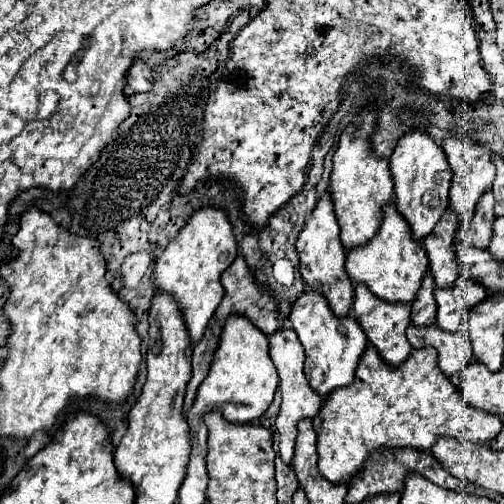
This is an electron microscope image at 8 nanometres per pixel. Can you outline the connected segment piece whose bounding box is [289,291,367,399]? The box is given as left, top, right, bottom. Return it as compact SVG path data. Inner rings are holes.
M315 291L303 293L293 303L289 321L305 349L305 377L311 389L325 399L331 391L351 385L355 379L355 367L359 363L359 357L367 349L367 337L359 323L353 317L335 317L321 293Z

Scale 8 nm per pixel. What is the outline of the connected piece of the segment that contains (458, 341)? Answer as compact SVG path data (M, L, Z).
M409 327L407 329L407 341L413 349L421 347L433 347L437 351L437 363L441 373L447 379L453 379L453 375L459 375L463 367L473 357L471 351L471 339L467 327L463 327L459 333L447 333L439 327Z

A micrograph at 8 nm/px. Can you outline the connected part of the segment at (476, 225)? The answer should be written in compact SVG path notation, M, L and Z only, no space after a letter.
M485 193L483 199L479 199L477 209L475 209L475 217L471 219L471 223L467 227L459 227L455 241L457 243L469 243L473 247L479 249L487 249L491 239L493 239L493 193Z

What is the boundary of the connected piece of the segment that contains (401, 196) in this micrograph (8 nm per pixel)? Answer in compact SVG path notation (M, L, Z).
M411 131L403 135L389 157L389 167L395 183L395 207L403 215L403 219L411 227L411 235L415 241L423 241L441 215L449 207L449 183L451 183L451 167L445 159L445 153L435 141L423 131Z

